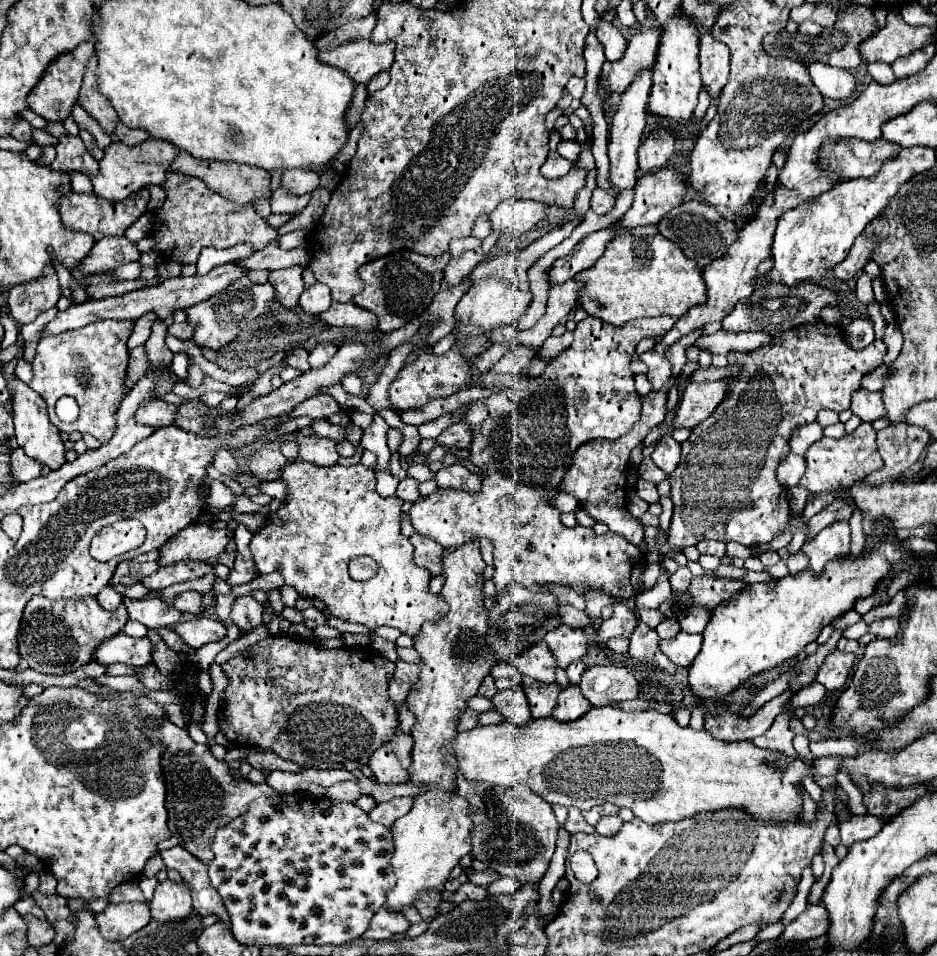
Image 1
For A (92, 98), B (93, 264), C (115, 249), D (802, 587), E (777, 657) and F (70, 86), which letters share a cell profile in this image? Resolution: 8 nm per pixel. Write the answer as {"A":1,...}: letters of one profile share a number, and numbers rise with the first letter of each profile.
{"A":1,"B":2,"C":2,"D":3,"E":3,"F":4}

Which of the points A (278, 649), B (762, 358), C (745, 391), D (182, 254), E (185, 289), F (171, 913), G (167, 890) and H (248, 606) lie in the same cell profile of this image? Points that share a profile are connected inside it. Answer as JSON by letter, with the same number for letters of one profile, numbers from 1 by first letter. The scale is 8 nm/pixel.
{"A":1,"B":2,"C":2,"D":3,"E":4,"F":5,"G":5,"H":6}

